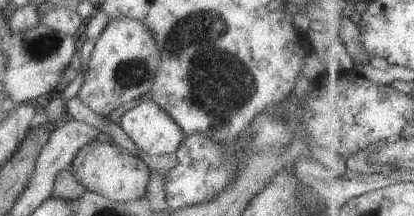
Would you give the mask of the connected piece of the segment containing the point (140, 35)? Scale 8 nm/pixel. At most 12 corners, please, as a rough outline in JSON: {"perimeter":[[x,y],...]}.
{"perimeter":[[111,19],[76,94],[99,116],[141,98],[159,48],[147,28]]}

